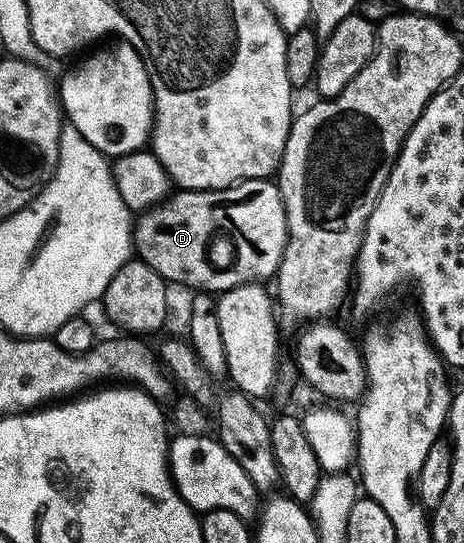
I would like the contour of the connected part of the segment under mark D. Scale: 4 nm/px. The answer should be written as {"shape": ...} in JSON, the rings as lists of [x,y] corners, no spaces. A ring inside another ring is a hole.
{"shape":[[[272,178],[267,179],[243,179],[232,187],[224,187],[218,191],[187,191],[178,190],[176,194],[156,206],[151,211],[144,212],[135,223],[135,251],[142,263],[151,265],[155,273],[170,283],[185,283],[192,289],[200,289],[210,293],[230,291],[244,283],[255,283],[258,281],[272,280],[277,273],[277,267],[285,253],[285,242],[289,239],[289,222],[285,220],[285,203],[281,199],[280,186]]]}

